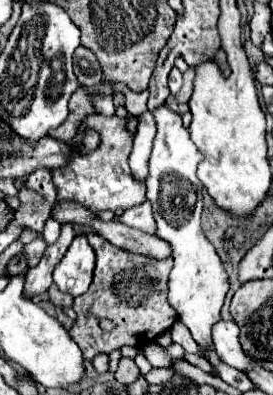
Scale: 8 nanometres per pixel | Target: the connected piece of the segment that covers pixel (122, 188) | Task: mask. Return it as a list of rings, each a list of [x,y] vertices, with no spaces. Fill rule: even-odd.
[[[90,114],[82,120],[78,134],[70,140],[70,158],[64,166],[52,170],[52,182],[58,192],[58,202],[76,202],[84,208],[98,212],[98,210],[128,210],[132,206],[138,206],[146,202],[146,184],[136,180],[130,166],[128,156],[132,152],[134,134],[128,130],[128,118],[120,116],[102,116],[102,114]],[[88,130],[98,132],[100,144],[92,152],[82,152],[80,144]]]

